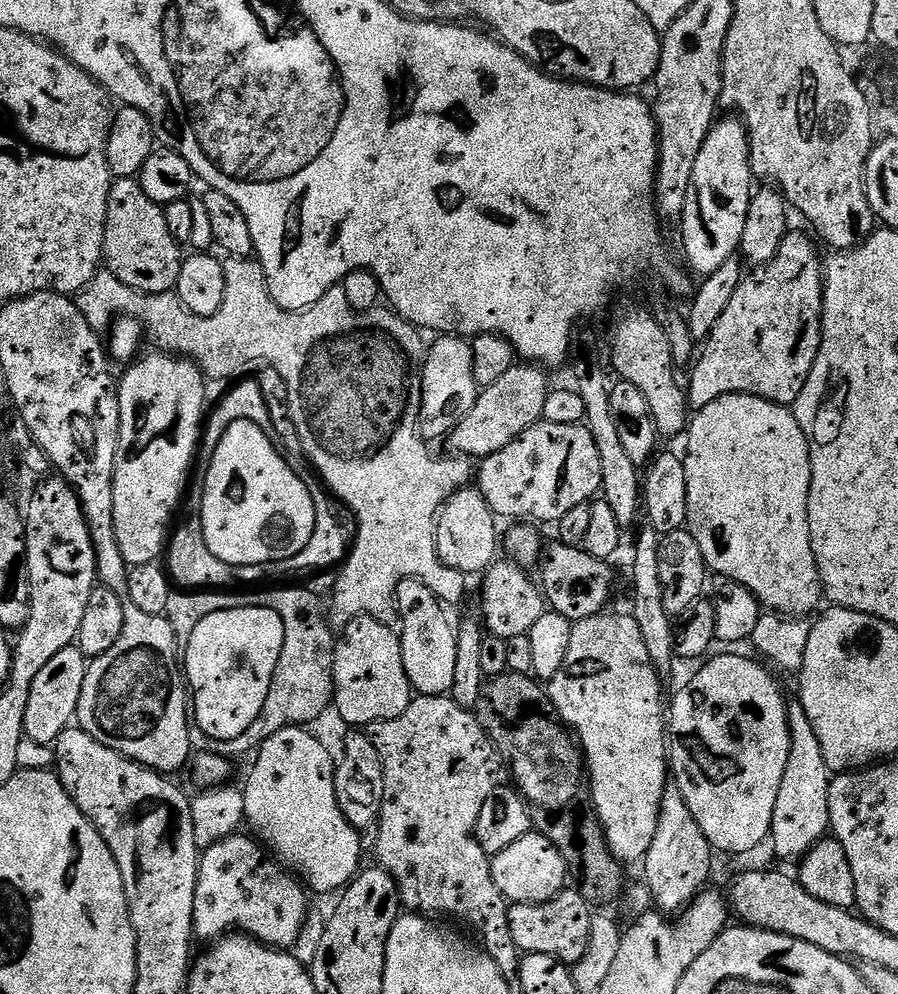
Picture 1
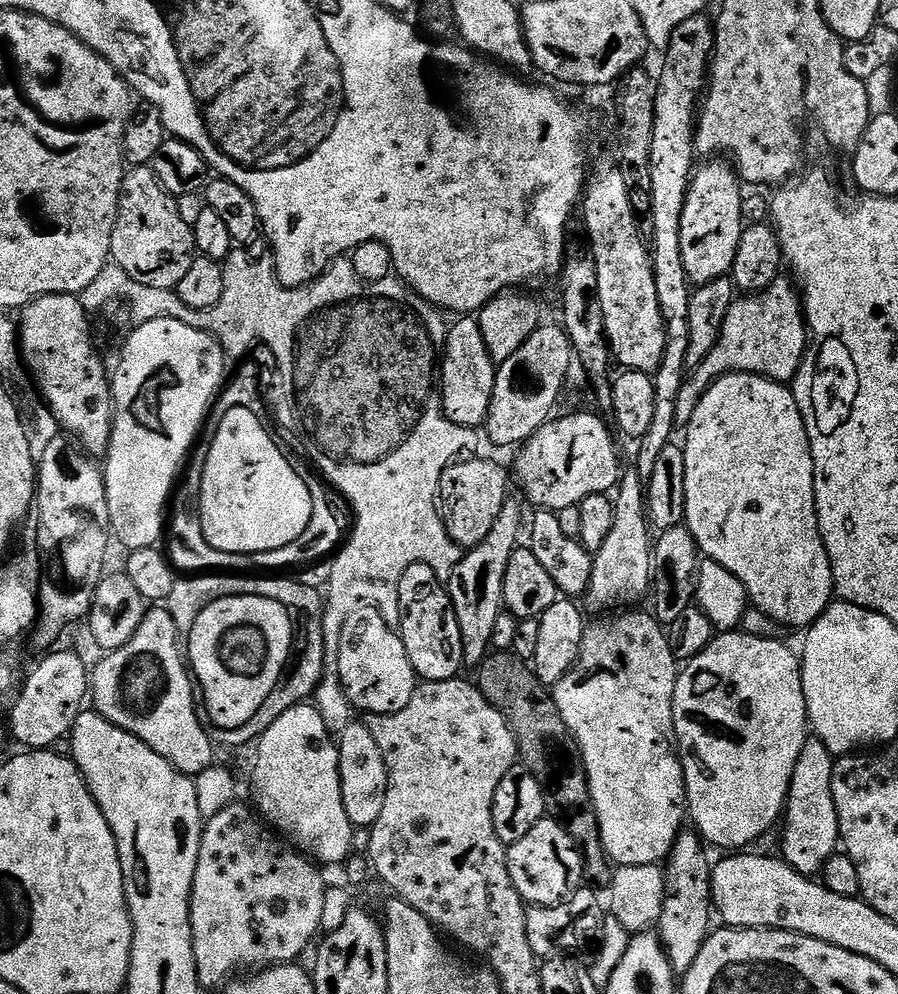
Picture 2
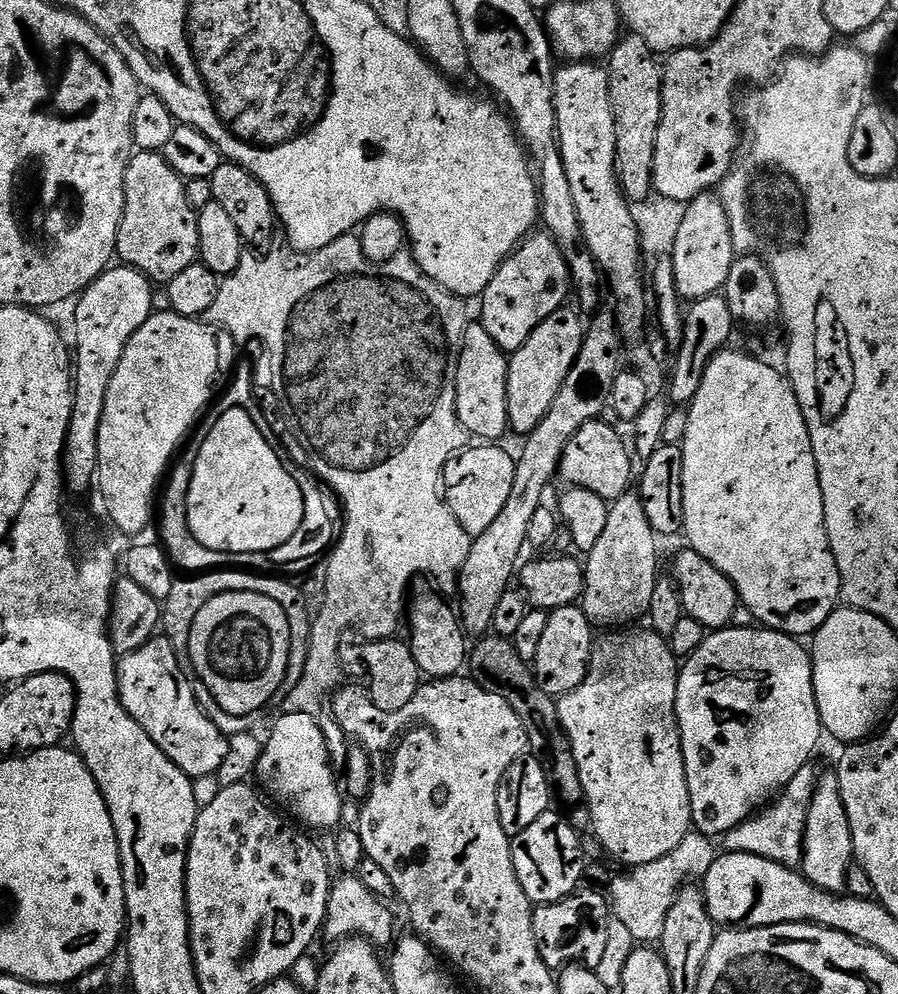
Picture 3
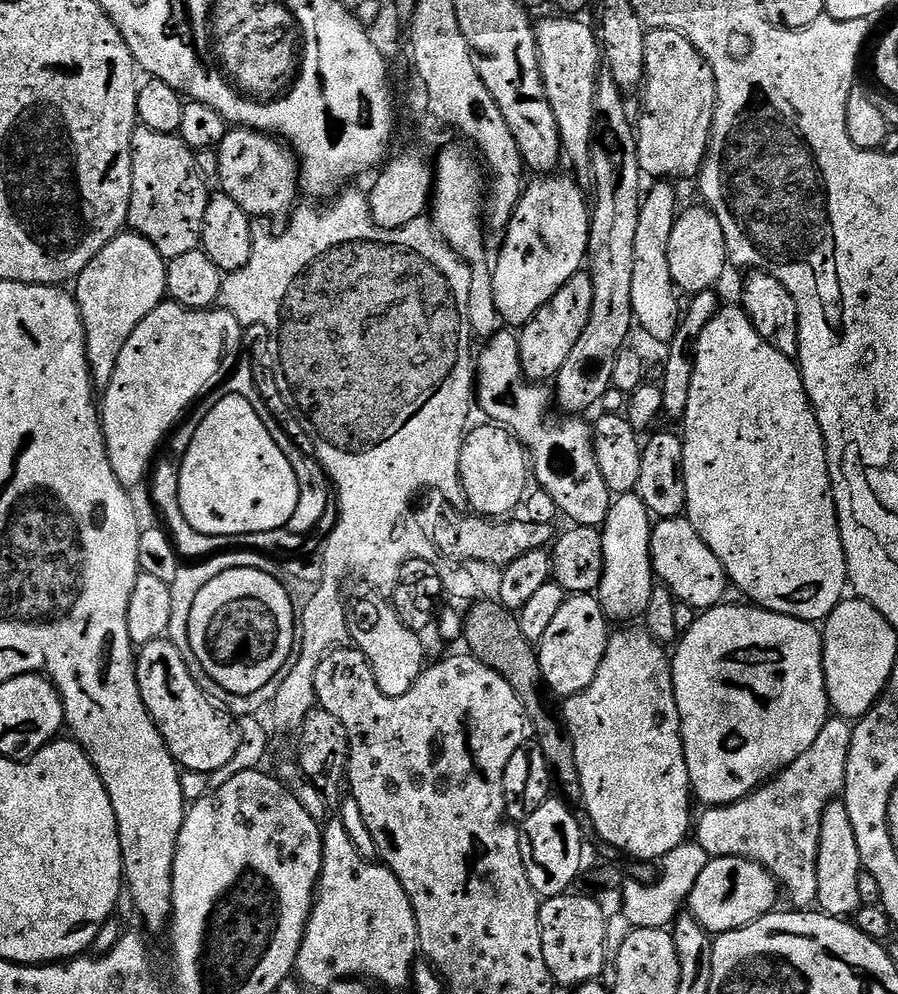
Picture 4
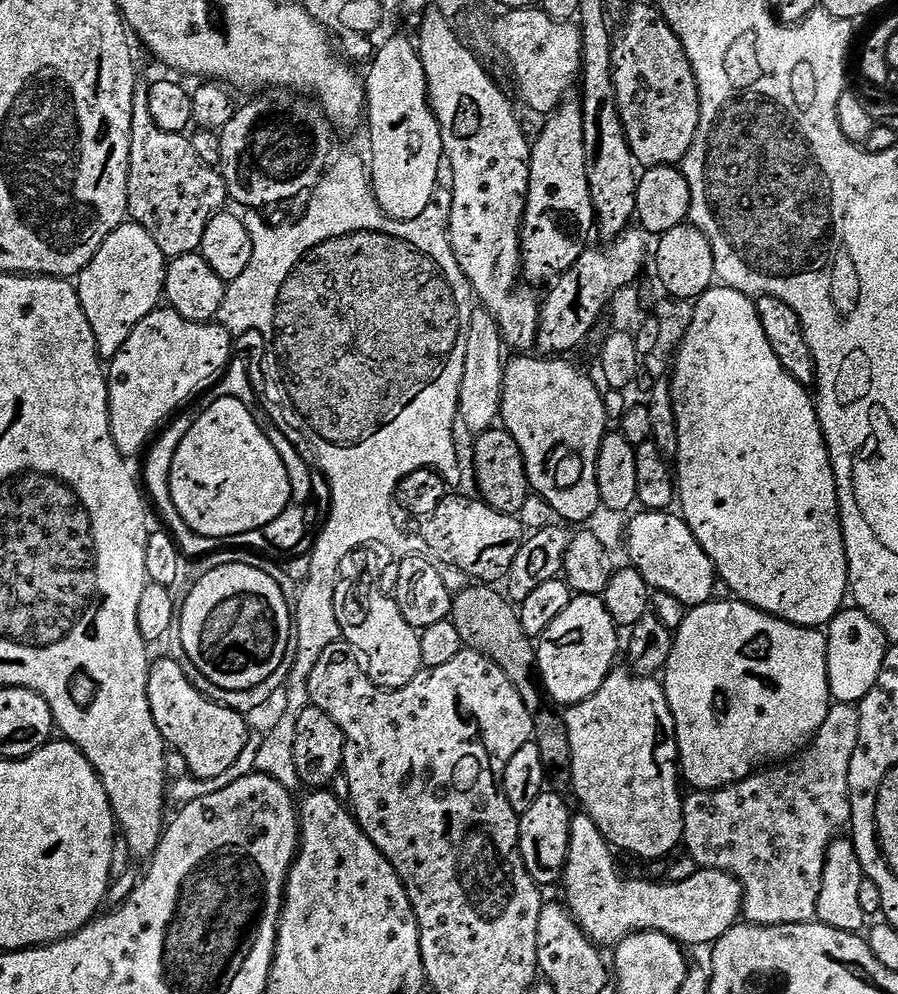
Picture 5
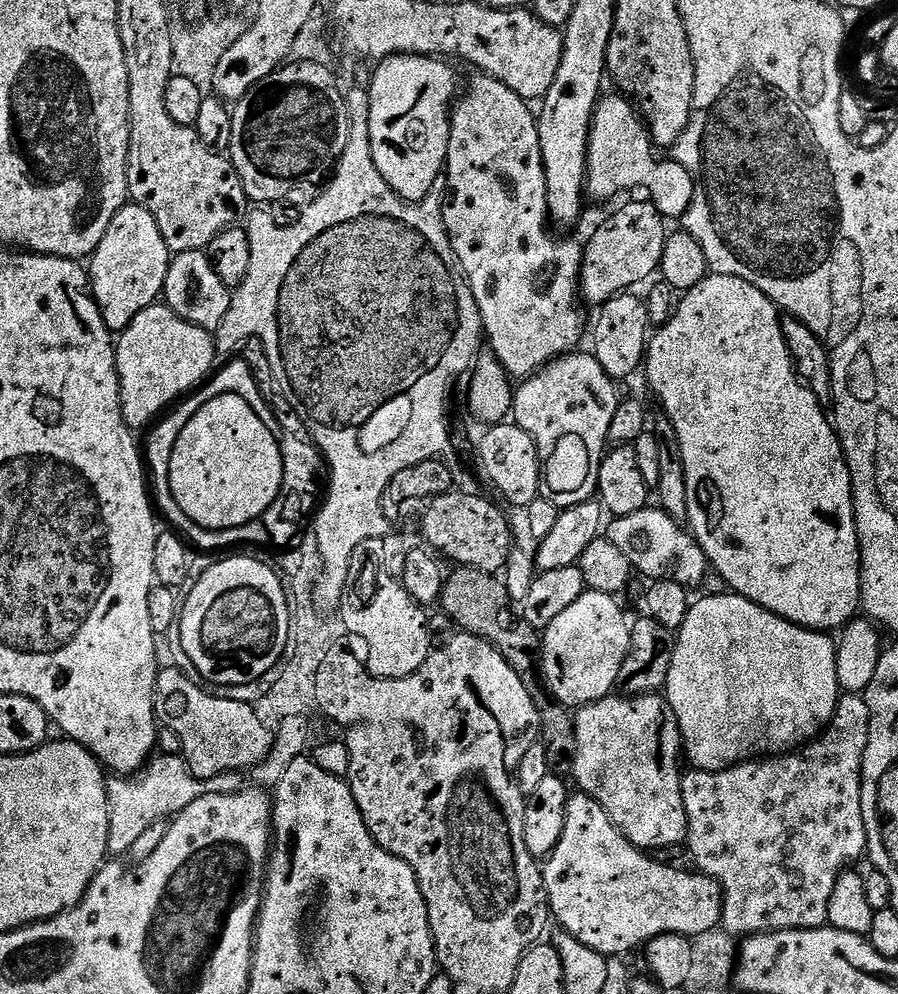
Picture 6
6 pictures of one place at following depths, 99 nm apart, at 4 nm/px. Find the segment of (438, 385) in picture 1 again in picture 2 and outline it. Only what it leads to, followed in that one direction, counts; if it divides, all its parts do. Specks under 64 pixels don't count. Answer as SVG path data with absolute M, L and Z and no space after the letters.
M464 314L448 330L448 345L442 349L442 395L444 412L454 424L479 429L487 421L490 402L494 394L497 361L486 346L480 321L475 315Z

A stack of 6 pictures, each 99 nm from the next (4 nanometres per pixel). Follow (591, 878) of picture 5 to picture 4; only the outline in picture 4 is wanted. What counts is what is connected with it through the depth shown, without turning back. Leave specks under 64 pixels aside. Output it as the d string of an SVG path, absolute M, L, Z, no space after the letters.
M717 856L709 859L708 865L699 875L693 892L688 896L686 908L692 919L710 934L736 932L739 928L750 926L755 920L761 920L763 916L773 911L777 907L776 892L778 896L776 880L760 864L737 856Z

